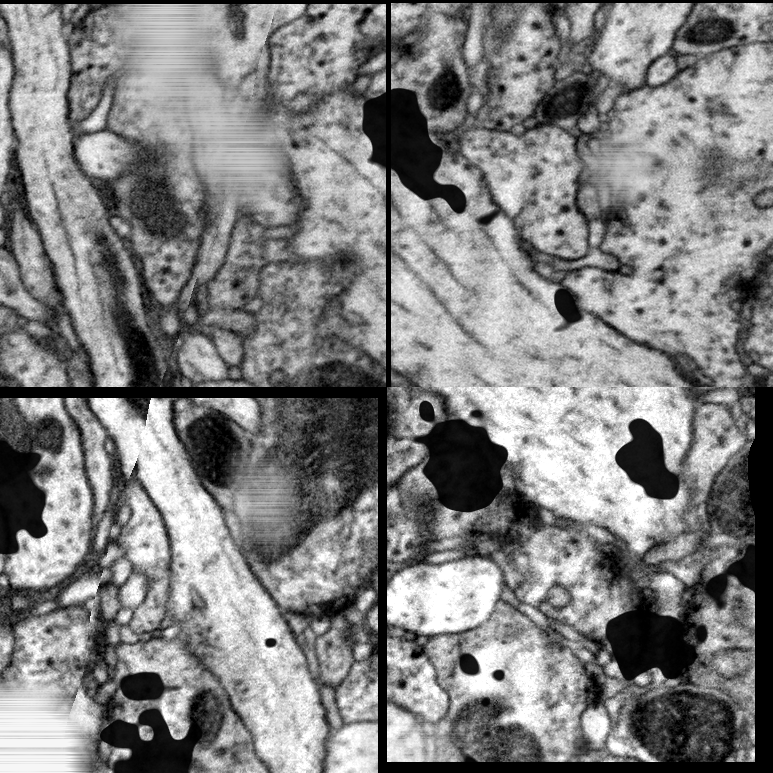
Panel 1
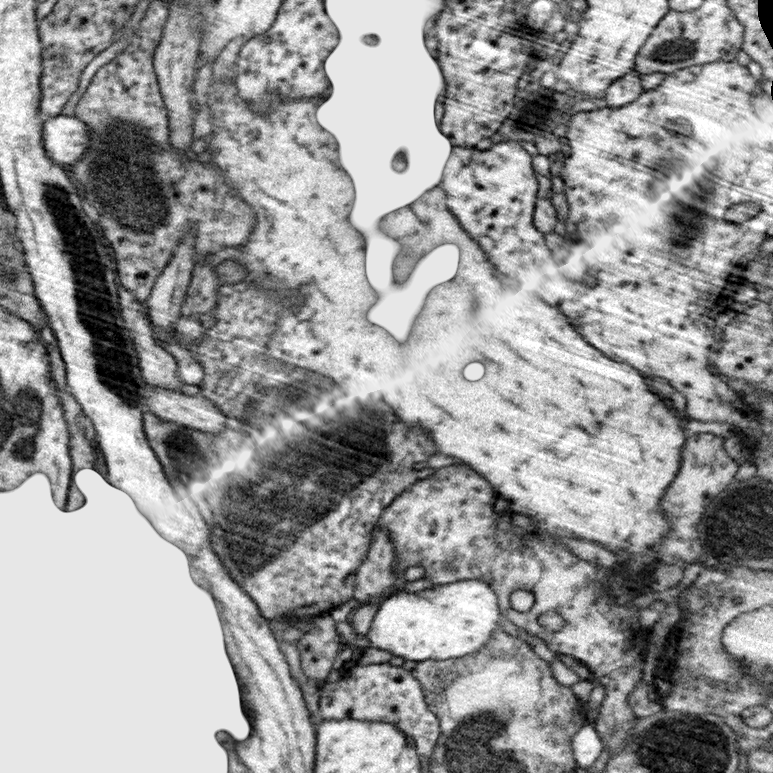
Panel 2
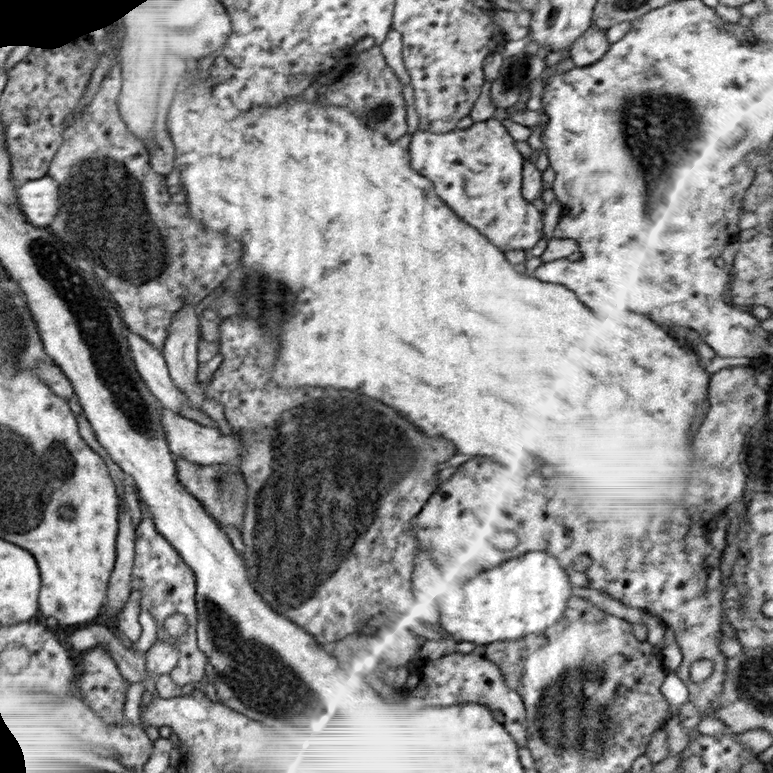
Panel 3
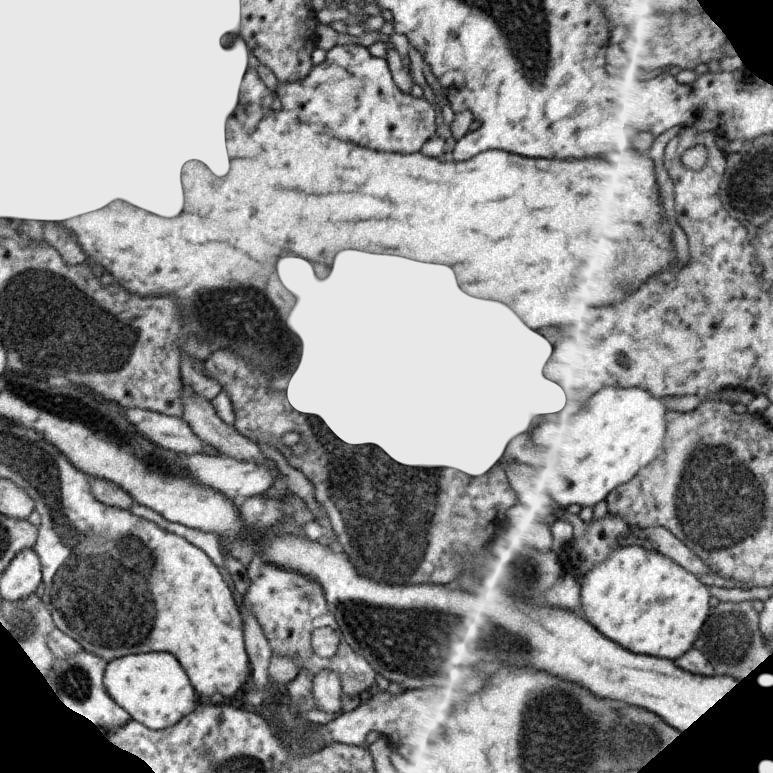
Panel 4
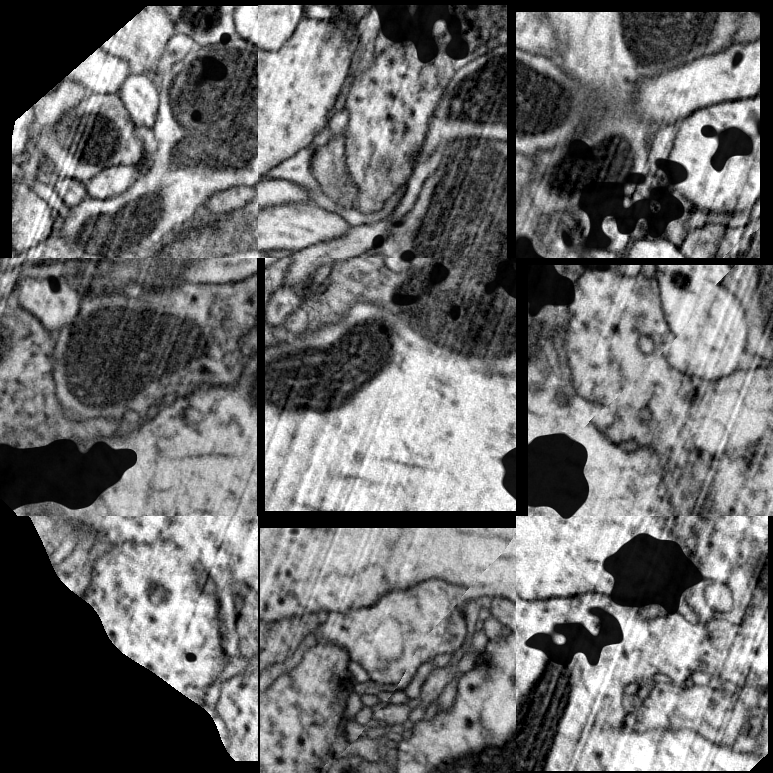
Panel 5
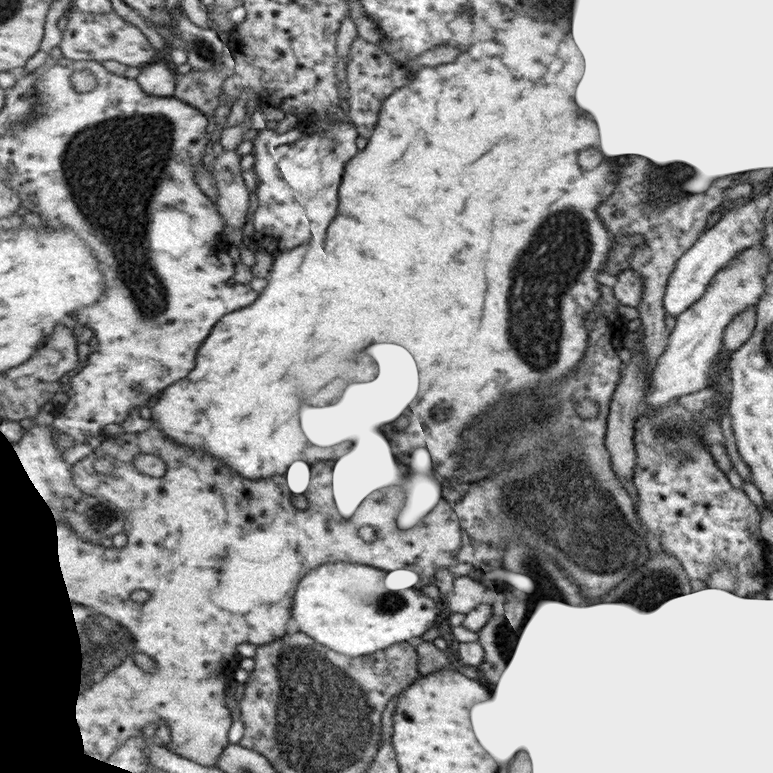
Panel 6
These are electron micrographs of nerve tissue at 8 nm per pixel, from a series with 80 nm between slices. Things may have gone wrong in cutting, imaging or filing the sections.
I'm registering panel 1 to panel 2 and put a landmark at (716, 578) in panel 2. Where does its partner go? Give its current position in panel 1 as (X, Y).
(723, 552)

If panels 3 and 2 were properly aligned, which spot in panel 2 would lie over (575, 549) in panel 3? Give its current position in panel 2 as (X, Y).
(515, 585)

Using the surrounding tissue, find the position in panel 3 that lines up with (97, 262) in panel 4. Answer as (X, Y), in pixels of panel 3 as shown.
(173, 183)

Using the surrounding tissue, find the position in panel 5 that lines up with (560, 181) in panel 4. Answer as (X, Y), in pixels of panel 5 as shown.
(591, 576)

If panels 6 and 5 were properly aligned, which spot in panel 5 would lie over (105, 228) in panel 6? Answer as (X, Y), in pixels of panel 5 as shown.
(537, 744)

